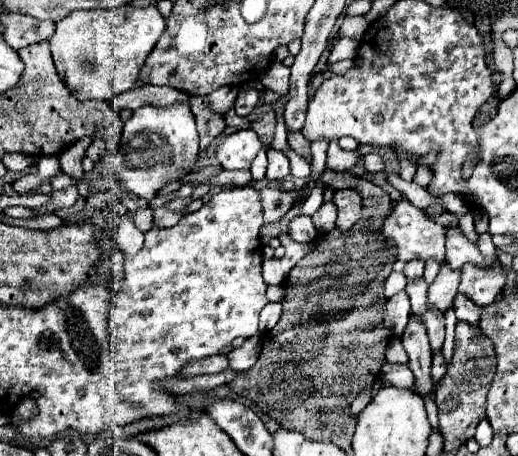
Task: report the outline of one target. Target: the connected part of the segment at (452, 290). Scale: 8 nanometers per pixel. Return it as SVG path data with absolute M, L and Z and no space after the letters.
M441 265L437 279L429 285L429 303L437 305L437 309L447 311L457 295L457 287L461 281L461 269L451 269L449 265Z

